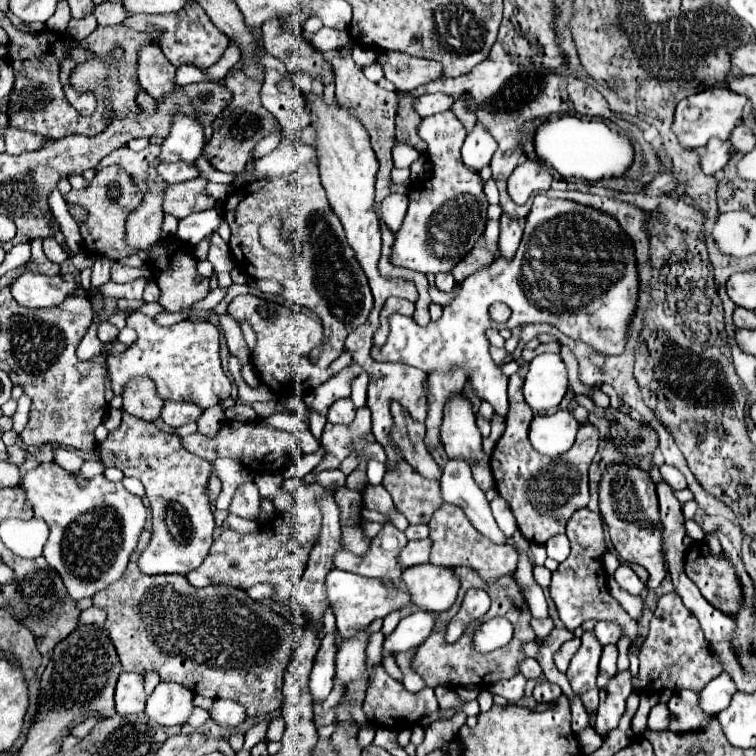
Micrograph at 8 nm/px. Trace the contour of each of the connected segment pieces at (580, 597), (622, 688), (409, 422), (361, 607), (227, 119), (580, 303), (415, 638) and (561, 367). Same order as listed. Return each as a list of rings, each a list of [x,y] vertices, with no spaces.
[[[578,509],[566,525],[566,535],[570,539],[572,553],[552,573],[552,583],[550,583],[550,597],[556,603],[562,623],[566,625],[566,629],[574,631],[576,625],[580,625],[582,621],[588,621],[588,619],[614,621],[616,625],[620,625],[622,635],[628,637],[634,645],[638,639],[638,625],[624,611],[624,607],[610,595],[610,589],[608,589],[608,575],[602,565],[602,555],[606,553],[606,543],[604,543],[600,515],[592,513],[588,509]]]
[[[622,671],[614,675],[606,689],[600,689],[600,705],[598,705],[598,717],[594,721],[594,731],[600,737],[606,737],[612,729],[618,727],[624,711],[626,711],[626,699],[630,697],[632,685],[630,685],[630,671]]]
[[[390,403],[390,411],[394,417],[392,439],[398,443],[402,457],[424,477],[440,479],[442,471],[432,459],[432,455],[424,447],[424,433],[426,427],[420,421],[414,421],[410,413],[400,403]]]
[[[332,569],[326,575],[326,599],[328,599],[328,609],[334,611],[336,617],[336,625],[342,637],[350,637],[356,633],[358,627],[368,627],[374,619],[386,617],[390,611],[394,609],[402,609],[404,605],[408,605],[410,597],[402,591],[402,589],[394,589],[388,591],[380,579],[370,579],[370,577],[362,577],[362,575],[354,575],[348,571],[338,571]]]
[[[242,69],[228,71],[228,75],[224,77],[224,87],[230,89],[232,101],[218,115],[218,121],[214,121],[214,125],[212,125],[214,135],[204,145],[204,153],[202,155],[218,171],[238,173],[238,171],[244,169],[244,165],[248,161],[252,161],[252,149],[254,149],[254,145],[260,139],[264,139],[266,135],[270,135],[274,129],[278,129],[280,123],[278,123],[278,119],[270,111],[264,109],[262,101],[260,101],[260,89],[262,89],[262,85],[258,85],[258,81],[250,81],[250,77],[246,77],[246,73],[242,73]]]
[[[536,195],[516,255],[510,261],[498,257],[488,269],[464,279],[456,297],[444,305],[442,317],[430,321],[426,327],[420,327],[412,317],[392,315],[388,319],[388,341],[384,347],[372,347],[372,359],[412,365],[428,375],[434,371],[464,369],[466,383],[474,395],[488,401],[500,417],[506,417],[508,379],[492,361],[486,337],[488,329],[502,327],[488,317],[492,303],[502,301],[512,309],[504,325],[550,323],[574,341],[594,347],[598,353],[620,355],[628,321],[636,307],[636,293],[634,249],[612,217],[572,201]]]
[[[416,611],[408,617],[402,617],[398,627],[386,635],[384,639],[384,653],[402,653],[406,649],[418,647],[432,631],[436,615],[428,611]]]
[[[542,353],[530,361],[524,379],[524,401],[532,411],[550,411],[560,405],[568,389],[566,365],[556,353]]]

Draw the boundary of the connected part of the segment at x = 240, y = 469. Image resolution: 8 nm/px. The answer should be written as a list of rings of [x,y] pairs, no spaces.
[[[218,459],[218,461],[214,461],[212,463],[212,471],[222,481],[222,493],[216,499],[216,509],[224,509],[224,511],[228,509],[236,487],[254,479],[254,473],[250,473],[250,469],[246,469],[244,465],[238,465],[232,459]]]

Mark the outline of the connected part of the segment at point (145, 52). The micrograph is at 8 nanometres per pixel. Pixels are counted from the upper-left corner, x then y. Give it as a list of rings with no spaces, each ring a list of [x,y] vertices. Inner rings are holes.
[[[144,45],[138,53],[138,77],[142,89],[156,101],[164,101],[170,93],[180,89],[174,83],[176,69],[166,61],[158,45]]]

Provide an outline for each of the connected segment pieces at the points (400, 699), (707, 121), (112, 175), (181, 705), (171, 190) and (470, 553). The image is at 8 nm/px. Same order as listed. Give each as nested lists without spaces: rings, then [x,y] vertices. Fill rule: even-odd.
[[[382,663],[374,667],[372,679],[370,679],[370,685],[368,685],[368,691],[366,691],[366,699],[364,699],[364,705],[362,705],[366,719],[370,723],[374,723],[374,727],[386,727],[386,729],[392,729],[392,731],[402,731],[402,729],[408,729],[410,725],[418,723],[424,715],[428,715],[436,709],[438,709],[438,701],[436,701],[434,689],[424,687],[420,693],[410,693],[410,691],[404,689],[402,683],[394,681],[384,671]]]
[[[724,87],[706,89],[702,93],[696,93],[696,95],[682,99],[676,107],[676,115],[674,115],[674,123],[672,123],[672,131],[678,137],[678,143],[684,149],[702,149],[712,137],[728,139],[732,129],[740,121],[740,113],[742,113],[746,101],[748,99],[744,95],[738,95],[738,93],[724,89]]]
[[[110,165],[108,171],[96,173],[96,181],[92,181],[86,191],[70,191],[66,195],[66,199],[72,203],[78,203],[90,211],[88,221],[80,227],[88,253],[92,253],[92,255],[102,253],[104,257],[108,257],[112,261],[120,261],[122,257],[132,253],[132,251],[128,251],[126,243],[124,243],[124,221],[126,221],[126,215],[140,205],[142,195],[138,193],[138,189],[134,187],[134,181],[126,175],[126,171],[120,165]]]
[[[158,683],[146,701],[146,715],[164,727],[184,725],[194,711],[194,693],[178,683]]]
[[[196,177],[186,183],[170,185],[166,189],[164,201],[162,201],[164,213],[174,215],[176,219],[184,219],[194,211],[212,209],[216,205],[216,201],[204,193],[204,187],[206,187],[206,179],[202,179],[202,177]]]
[[[444,503],[430,519],[428,523],[430,527],[430,539],[432,539],[432,551],[430,551],[430,563],[438,565],[438,567],[446,567],[446,569],[454,569],[454,567],[470,567],[474,569],[486,583],[494,583],[500,577],[506,575],[514,575],[516,571],[516,549],[512,545],[494,545],[492,541],[488,541],[484,535],[480,535],[472,523],[468,521],[468,517],[464,515],[464,511],[456,505],[448,505]]]

